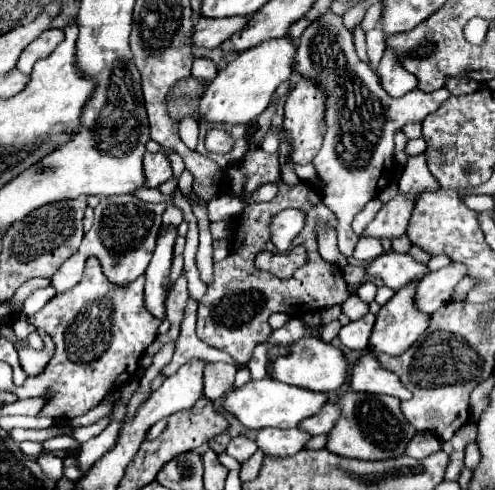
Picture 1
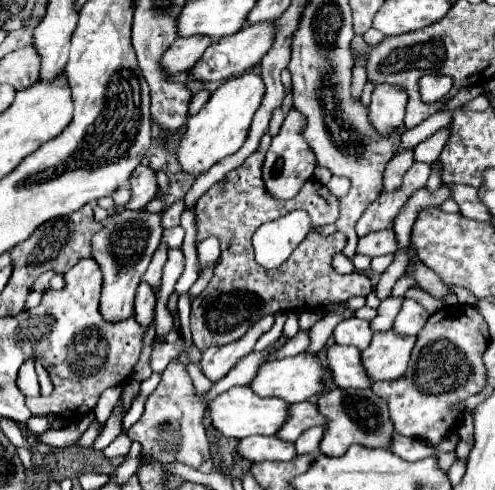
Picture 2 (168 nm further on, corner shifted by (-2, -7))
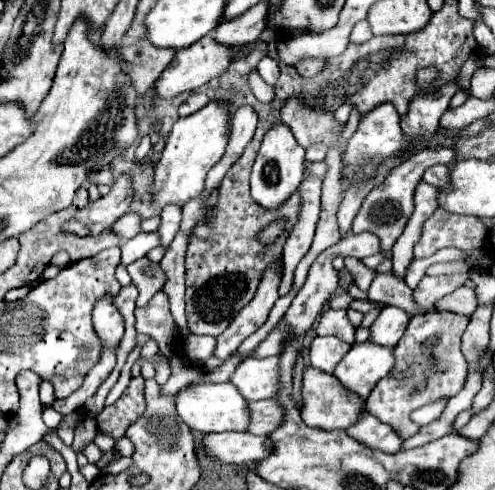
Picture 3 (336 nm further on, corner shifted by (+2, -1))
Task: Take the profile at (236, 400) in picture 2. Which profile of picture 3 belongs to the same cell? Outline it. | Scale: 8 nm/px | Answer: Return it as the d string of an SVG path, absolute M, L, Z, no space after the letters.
M202 382L202 384L192 384L176 394L176 412L180 420L196 432L226 432L226 430L236 430L244 432L248 428L248 402L240 398L238 390L230 384L212 384L212 382Z

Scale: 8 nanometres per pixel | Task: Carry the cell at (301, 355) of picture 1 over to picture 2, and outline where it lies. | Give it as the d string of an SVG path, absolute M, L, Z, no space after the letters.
M306 352L292 358L264 362L258 368L256 378L252 380L252 390L260 396L280 396L290 404L306 402L312 400L312 396L320 396L326 390L326 368L320 364L320 358L316 354Z

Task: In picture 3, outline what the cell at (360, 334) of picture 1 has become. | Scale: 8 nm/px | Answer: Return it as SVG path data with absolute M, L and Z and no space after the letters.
M326 310L322 316L320 316L320 322L316 326L316 332L318 336L338 336L340 340L352 344L354 342L354 332L356 328L348 322L348 316L346 316L346 310Z

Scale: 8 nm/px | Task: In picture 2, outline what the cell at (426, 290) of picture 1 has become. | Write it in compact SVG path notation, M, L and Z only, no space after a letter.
M406 298L402 302L402 310L394 320L394 330L402 336L416 336L424 328L428 318L430 318L430 312L426 312L426 308L420 302Z

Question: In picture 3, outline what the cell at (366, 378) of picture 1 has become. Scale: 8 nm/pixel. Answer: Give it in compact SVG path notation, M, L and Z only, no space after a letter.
M316 336L310 344L310 364L324 372L332 372L348 350L350 344L340 342L336 336Z

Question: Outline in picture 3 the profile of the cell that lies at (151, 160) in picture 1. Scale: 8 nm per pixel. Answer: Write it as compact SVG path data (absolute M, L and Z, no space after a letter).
M120 176L110 192L96 202L90 202L86 208L78 210L68 222L64 222L62 230L76 236L98 236L106 228L110 228L122 214L130 210L132 202L132 180L128 176Z

